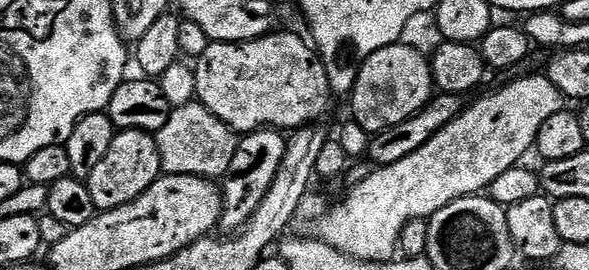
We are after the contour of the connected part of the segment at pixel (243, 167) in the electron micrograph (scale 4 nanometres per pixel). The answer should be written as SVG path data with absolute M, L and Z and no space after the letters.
M273 128L255 130L241 139L232 156L229 177L221 183L222 191L222 220L221 229L226 232L241 232L256 208L268 196L268 188L272 188L272 180L276 180L276 172L280 172L280 164L284 160L287 135Z

